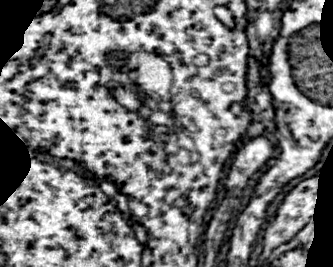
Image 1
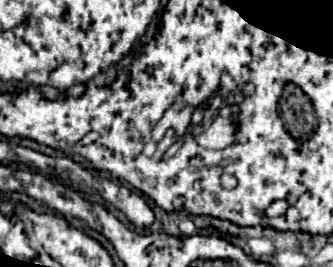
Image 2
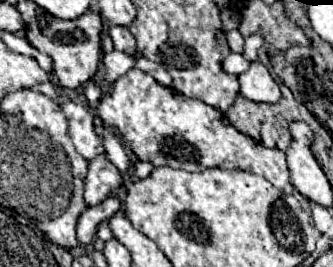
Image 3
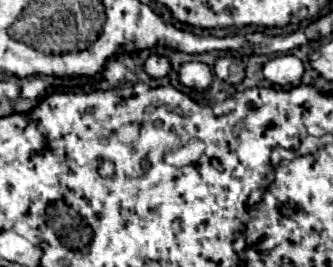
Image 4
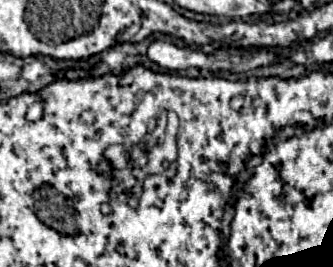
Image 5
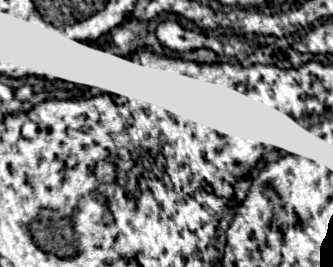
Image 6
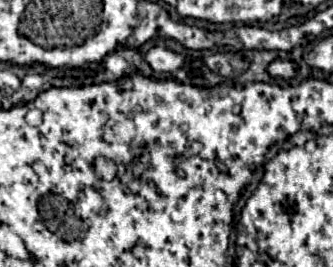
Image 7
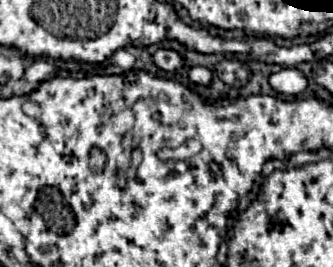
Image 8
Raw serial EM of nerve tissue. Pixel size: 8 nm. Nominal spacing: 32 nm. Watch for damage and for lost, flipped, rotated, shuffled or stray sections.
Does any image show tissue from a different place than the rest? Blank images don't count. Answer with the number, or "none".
3

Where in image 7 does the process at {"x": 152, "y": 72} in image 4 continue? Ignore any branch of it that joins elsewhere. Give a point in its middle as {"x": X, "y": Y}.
{"x": 162, "y": 60}

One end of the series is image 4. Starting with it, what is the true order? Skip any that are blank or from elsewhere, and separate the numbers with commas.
4, 8, 7, 6, 5, 2, 1

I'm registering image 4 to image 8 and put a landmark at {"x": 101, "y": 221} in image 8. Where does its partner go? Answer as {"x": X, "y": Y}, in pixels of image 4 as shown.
{"x": 116, "y": 228}

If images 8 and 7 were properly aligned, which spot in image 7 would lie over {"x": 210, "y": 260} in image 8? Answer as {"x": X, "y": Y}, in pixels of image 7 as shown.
{"x": 224, "y": 253}

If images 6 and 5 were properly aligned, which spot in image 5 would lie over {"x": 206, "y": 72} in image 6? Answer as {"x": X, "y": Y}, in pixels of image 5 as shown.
{"x": 200, "y": 90}

